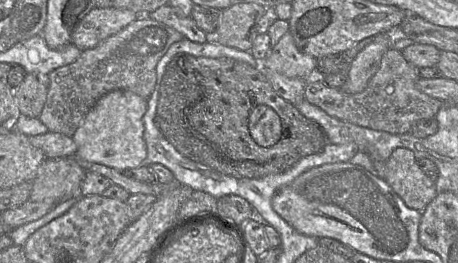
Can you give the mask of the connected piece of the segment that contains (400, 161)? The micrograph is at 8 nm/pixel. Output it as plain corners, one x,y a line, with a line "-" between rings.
397,148
392,152
385,163
384,179
408,208
418,211
423,211
438,194
435,183
423,173
414,153
406,148

